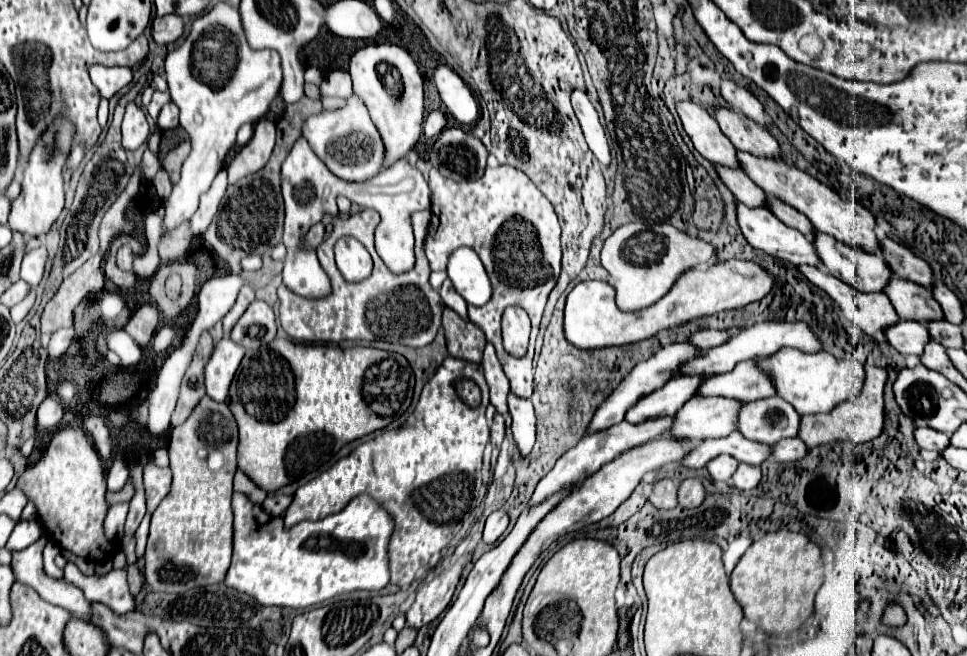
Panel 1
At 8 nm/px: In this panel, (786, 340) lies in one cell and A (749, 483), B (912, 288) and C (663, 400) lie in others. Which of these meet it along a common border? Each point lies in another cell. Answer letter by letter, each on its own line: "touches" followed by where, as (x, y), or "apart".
A: apart
B: apart
C: touches (691, 375)

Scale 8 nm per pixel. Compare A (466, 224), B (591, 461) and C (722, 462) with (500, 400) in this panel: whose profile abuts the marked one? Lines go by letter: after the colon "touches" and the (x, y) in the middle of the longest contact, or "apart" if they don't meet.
A: touches (504, 373)
B: apart
C: apart

